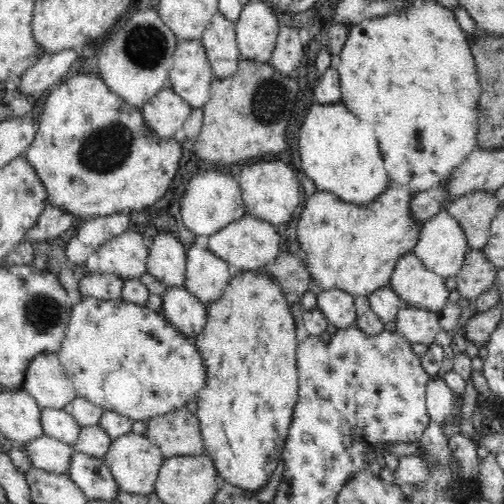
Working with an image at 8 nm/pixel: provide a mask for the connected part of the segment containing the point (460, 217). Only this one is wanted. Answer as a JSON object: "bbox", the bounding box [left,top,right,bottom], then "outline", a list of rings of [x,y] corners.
{"bbox":[446,191,499,249],"outline":[[[477,191],[450,201],[446,210],[458,221],[467,238],[469,249],[482,249],[488,242],[492,219],[499,210],[495,194]]]}

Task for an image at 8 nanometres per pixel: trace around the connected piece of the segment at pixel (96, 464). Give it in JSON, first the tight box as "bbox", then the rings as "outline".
{"bbox":[67,450,119,500],"outline":[[[74,450],[67,474],[89,499],[117,500],[119,486],[103,460]]]}

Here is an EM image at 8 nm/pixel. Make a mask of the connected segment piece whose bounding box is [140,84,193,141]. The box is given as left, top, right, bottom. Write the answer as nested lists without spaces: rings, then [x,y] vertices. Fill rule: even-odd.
[[[166,84],[140,109],[148,129],[159,140],[168,141],[179,128],[183,128],[184,121],[193,108]]]

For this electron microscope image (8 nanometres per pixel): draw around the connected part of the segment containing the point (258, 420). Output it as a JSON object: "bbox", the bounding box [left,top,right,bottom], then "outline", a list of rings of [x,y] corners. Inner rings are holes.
{"bbox":[193,270,299,492],"outline":[[[258,270],[242,271],[238,276],[231,277],[226,290],[220,295],[220,298],[217,298],[216,301],[207,306],[208,320],[205,322],[204,330],[193,339],[196,350],[200,353],[200,358],[202,358],[205,373],[208,375],[204,388],[198,392],[195,399],[196,404],[198,404],[198,412],[195,415],[199,419],[199,434],[201,440],[203,440],[204,454],[208,455],[208,458],[212,460],[214,469],[218,471],[217,476],[221,476],[222,480],[226,480],[226,482],[230,482],[230,484],[234,484],[234,486],[238,486],[242,490],[250,490],[250,492],[258,492],[260,488],[264,488],[268,484],[266,476],[272,476],[278,463],[282,460],[283,449],[288,437],[288,428],[290,428],[298,400],[299,375],[296,363],[298,342],[295,321],[289,309],[288,300],[285,300],[279,284],[273,278],[269,278],[267,274],[263,274]]]}

